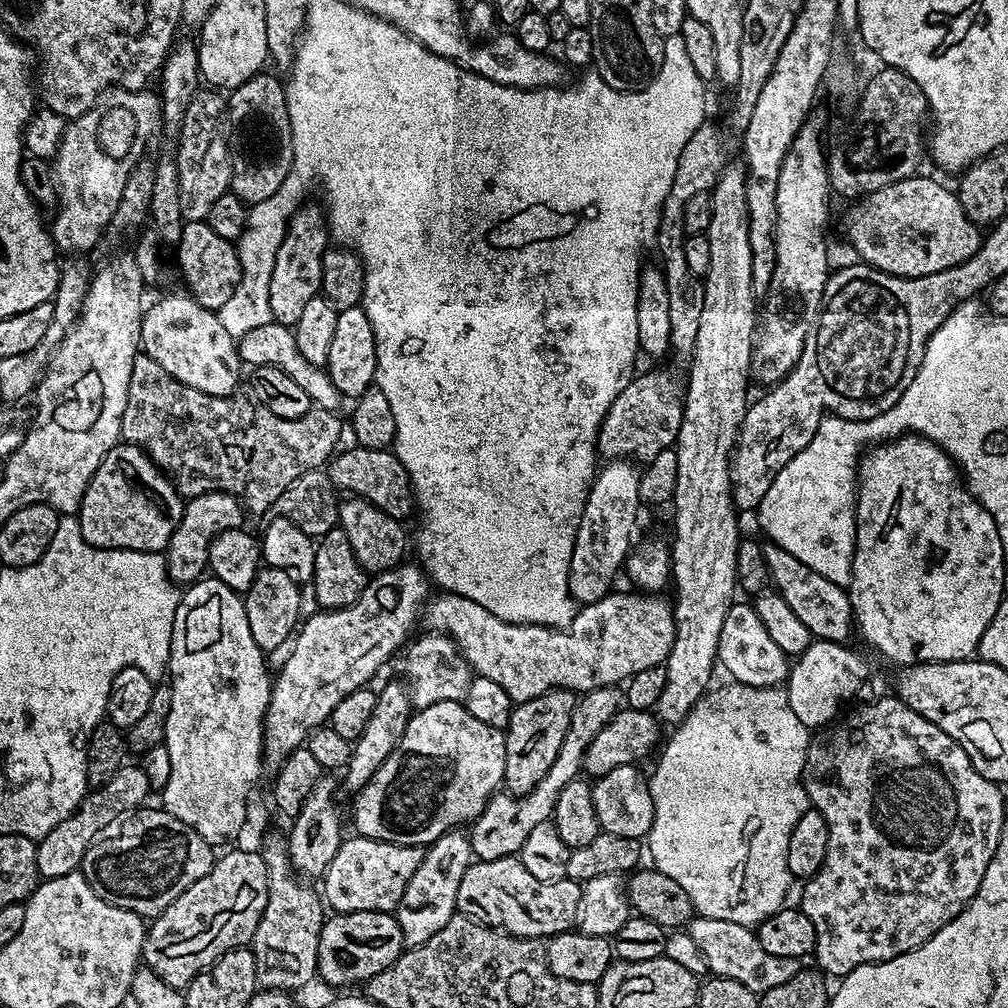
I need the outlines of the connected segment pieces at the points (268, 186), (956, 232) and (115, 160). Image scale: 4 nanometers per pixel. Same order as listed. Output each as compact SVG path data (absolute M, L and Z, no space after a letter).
M257 74L251 76L242 86L231 89L226 100L226 124L230 129L228 132L228 143L232 154L232 183L230 191L242 202L249 206L258 202L266 202L270 194L275 194L278 186L286 182L286 174L290 174L292 165L292 131L290 130L290 114L286 106L286 94L284 84L276 76L264 76Z
M917 174L890 186L882 186L882 190L874 190L863 197L861 204L864 205L848 220L848 240L852 243L853 250L860 255L857 257L873 268L917 280L919 276L950 270L966 262L966 258L978 254L982 239L981 225L975 224L962 210L962 202L953 189L951 192L946 185L939 184L928 176Z
M109 88L102 93L96 105L86 114L71 121L64 129L64 137L54 157L54 175L56 186L60 189L60 206L50 220L50 240L61 253L88 254L100 240L104 231L109 231L118 202L122 198L122 189L126 187L126 178L130 170L145 155L144 139L148 128L157 127L162 116L162 104L155 91L133 90L131 88Z

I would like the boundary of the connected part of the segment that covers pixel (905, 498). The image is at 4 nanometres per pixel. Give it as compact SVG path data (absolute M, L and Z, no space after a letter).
M905 434L896 437L895 440L886 440L869 447L867 451L861 455L858 461L858 491L856 493L856 549L852 555L852 580L846 587L848 597L852 602L852 614L855 627L858 629L858 632L864 635L865 642L868 643L870 647L877 648L890 663L896 664L895 666L911 666L913 664L930 664L946 660L966 660L975 657L977 655L976 647L978 646L978 642L982 642L982 634L986 630L986 626L990 626L990 618L994 618L994 610L998 610L1001 600L1005 599L1006 596L1006 592L1004 592L1004 560L1006 560L1006 553L1002 550L1002 538L998 534L998 526L994 522L994 518L976 501L975 496L973 496L962 483L962 476L958 471L956 461L953 460L944 449L939 448L932 440L927 440L924 436Z

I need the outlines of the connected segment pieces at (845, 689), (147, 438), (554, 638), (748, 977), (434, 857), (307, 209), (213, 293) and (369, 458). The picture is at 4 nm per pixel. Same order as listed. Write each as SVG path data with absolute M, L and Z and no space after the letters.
M813 639L808 648L802 655L795 657L791 665L786 681L786 691L790 710L794 710L794 715L798 717L798 722L802 722L804 727L809 730L819 730L825 724L831 724L833 720L841 715L844 700L848 700L864 683L868 680L868 664L844 642L834 640Z
M141 354L134 358L134 370L130 374L130 394L126 398L126 414L122 414L121 437L127 443L139 444L151 456L153 464L171 477L181 496L191 498L207 492L229 492L239 497L249 513L264 512L267 508L269 511L270 502L275 502L290 482L304 472L323 469L329 463L340 440L339 415L313 406L305 416L293 420L280 418L251 395L240 395L211 396L194 390L166 374L154 358Z
M613 590L608 593L607 596L603 596L602 598L598 598L595 600L593 604L585 604L583 607L577 611L575 618L566 626L549 626L546 624L511 624L510 622L506 622L502 618L498 618L494 614L490 614L490 610L486 610L486 606L478 606L478 602L474 602L470 598L466 598L465 596L459 596L458 594L454 594L453 592L445 592L441 591L439 593L440 596L433 595L431 599L425 603L422 609L422 624L425 624L425 629L431 630L433 632L441 632L443 636L449 636L451 640L455 642L456 645L460 648L460 652L463 653L470 667L472 667L473 673L475 675L481 676L482 678L490 678L493 682L498 682L498 686L502 686L502 690L506 690L506 694L510 694L510 698L512 699L513 705L521 704L522 702L526 702L530 698L538 698L538 694L546 694L551 690L551 688L567 688L570 692L575 692L577 694L583 694L589 692L590 690L594 690L595 688L607 688L609 686L620 686L627 682L630 677L634 674L638 674L638 670L647 670L649 666L658 666L659 664L664 664L667 661L668 655L670 654L670 650L674 646L674 638L676 637L676 614L674 611L674 604L671 599L663 600L663 595L660 594L649 594L643 590L631 590L632 592L619 592L619 590Z
M696 914L686 926L686 931L690 938L694 938L698 950L702 950L712 976L737 980L757 994L769 992L774 986L782 986L782 982L788 982L802 967L799 960L778 958L762 950L762 942L758 942L755 931L738 926L738 922L722 922L722 918L706 918Z
M451 830L437 838L433 844L427 845L418 870L414 870L414 878L406 882L406 890L394 910L408 948L422 946L422 942L438 934L438 930L442 930L442 926L446 926L446 922L457 915L458 882L462 882L462 874L466 874L473 862L472 847L463 831Z
M305 202L288 220L288 229L274 258L274 274L270 274L270 312L272 320L294 328L310 298L321 295L323 254L330 247L326 212L319 203Z
M189 220L182 230L182 238L174 247L176 264L184 275L187 295L197 300L201 306L214 313L219 313L222 306L230 299L230 294L240 281L240 253L237 245L231 240L222 238L214 230L210 230L207 222Z
M351 446L343 452L337 451L331 457L326 471L332 477L332 483L344 488L345 493L356 498L369 500L386 514L396 520L407 521L407 516L414 512L414 497L412 495L412 479L408 477L406 466L398 462L395 451L386 448L361 448Z

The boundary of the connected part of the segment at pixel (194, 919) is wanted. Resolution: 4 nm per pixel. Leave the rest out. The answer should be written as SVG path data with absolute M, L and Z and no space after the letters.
M228 852L224 857L217 859L209 870L194 886L190 886L166 910L162 910L159 916L151 921L144 938L143 963L162 982L170 986L184 990L188 983L199 972L205 972L216 959L226 954L231 948L243 948L251 945L254 930L258 930L258 922L266 910L268 901L268 870L263 855L256 852Z

